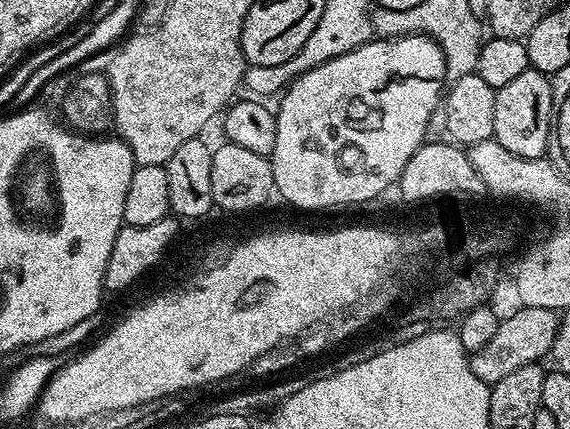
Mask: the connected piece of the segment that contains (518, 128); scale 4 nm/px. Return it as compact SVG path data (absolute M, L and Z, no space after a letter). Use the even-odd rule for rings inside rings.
M529 69L523 71L514 81L496 88L494 101L494 140L518 158L542 159L549 154L550 140L554 135L554 100L552 80L543 71Z

